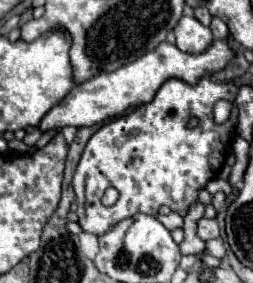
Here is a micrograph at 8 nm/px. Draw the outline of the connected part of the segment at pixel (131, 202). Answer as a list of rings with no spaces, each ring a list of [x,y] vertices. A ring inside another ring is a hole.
[[[203,76],[197,84],[187,84],[179,78],[169,78],[159,92],[155,94],[155,98],[149,104],[143,104],[135,110],[131,110],[129,114],[123,114],[119,118],[113,118],[109,124],[101,126],[87,142],[83,156],[79,160],[79,166],[75,170],[73,176],[73,190],[77,194],[77,216],[79,216],[79,226],[85,232],[91,234],[105,234],[109,232],[117,222],[131,218],[139,212],[143,214],[151,214],[157,216],[159,208],[165,204],[169,206],[173,212],[185,216],[187,210],[197,204],[197,196],[199,190],[205,188],[205,184],[219,174],[223,162],[225,162],[225,154],[227,154],[227,134],[231,134],[229,138],[229,146],[233,142],[233,132],[237,126],[237,108],[233,106],[231,116],[225,124],[215,124],[211,122],[211,112],[217,100],[225,98],[229,102],[235,100],[237,96],[237,86],[233,82],[213,82],[211,78]],[[191,118],[197,118],[199,124],[195,128],[191,128],[187,122]],[[107,188],[115,188],[119,192],[119,200],[113,206],[103,206],[101,198],[105,194]]]

